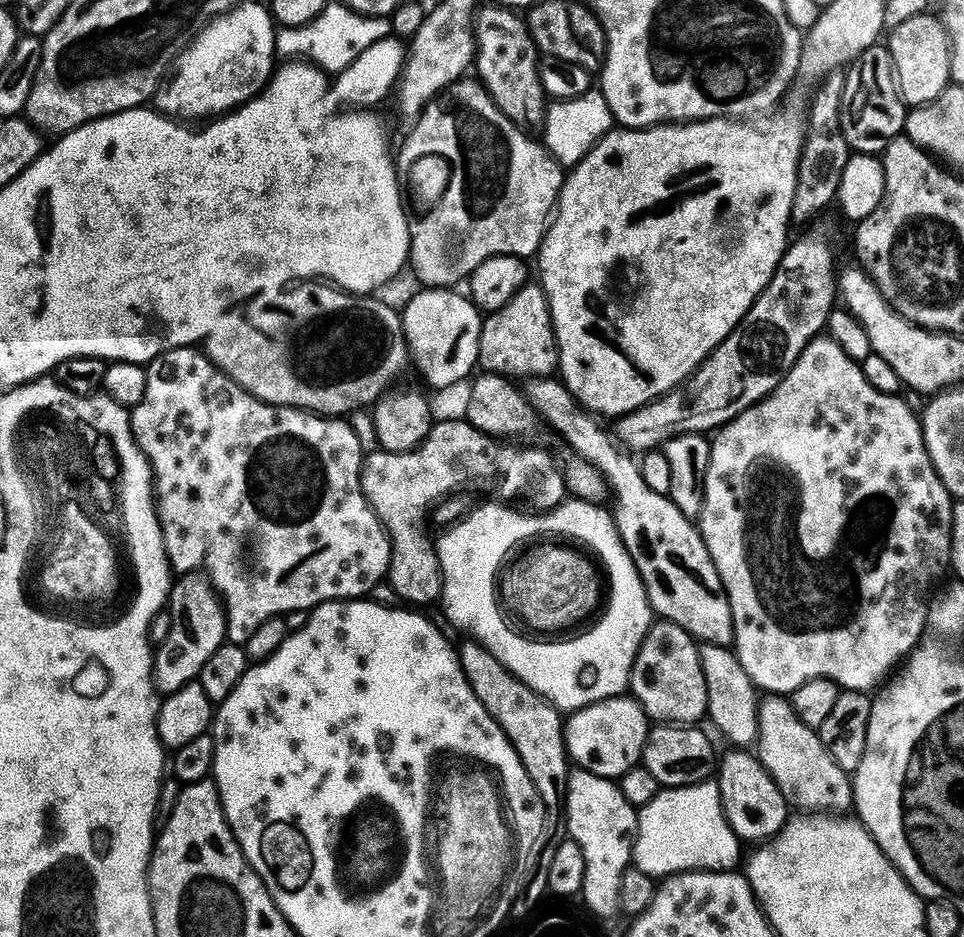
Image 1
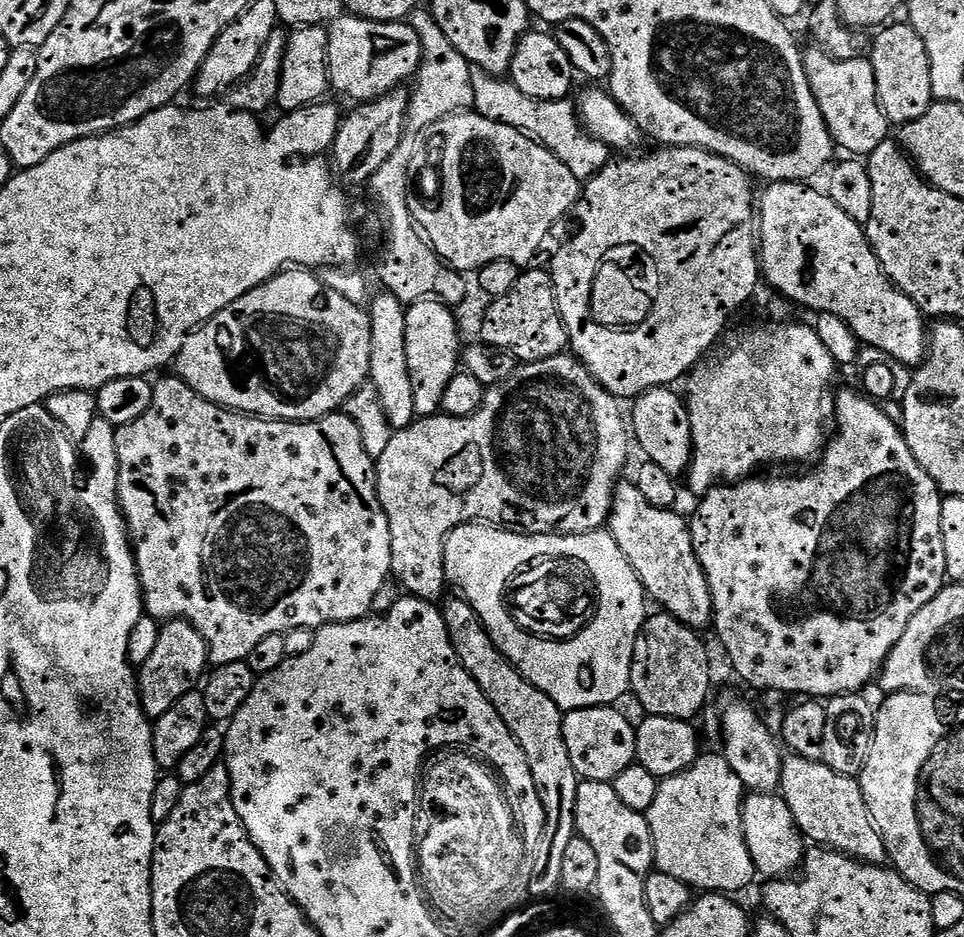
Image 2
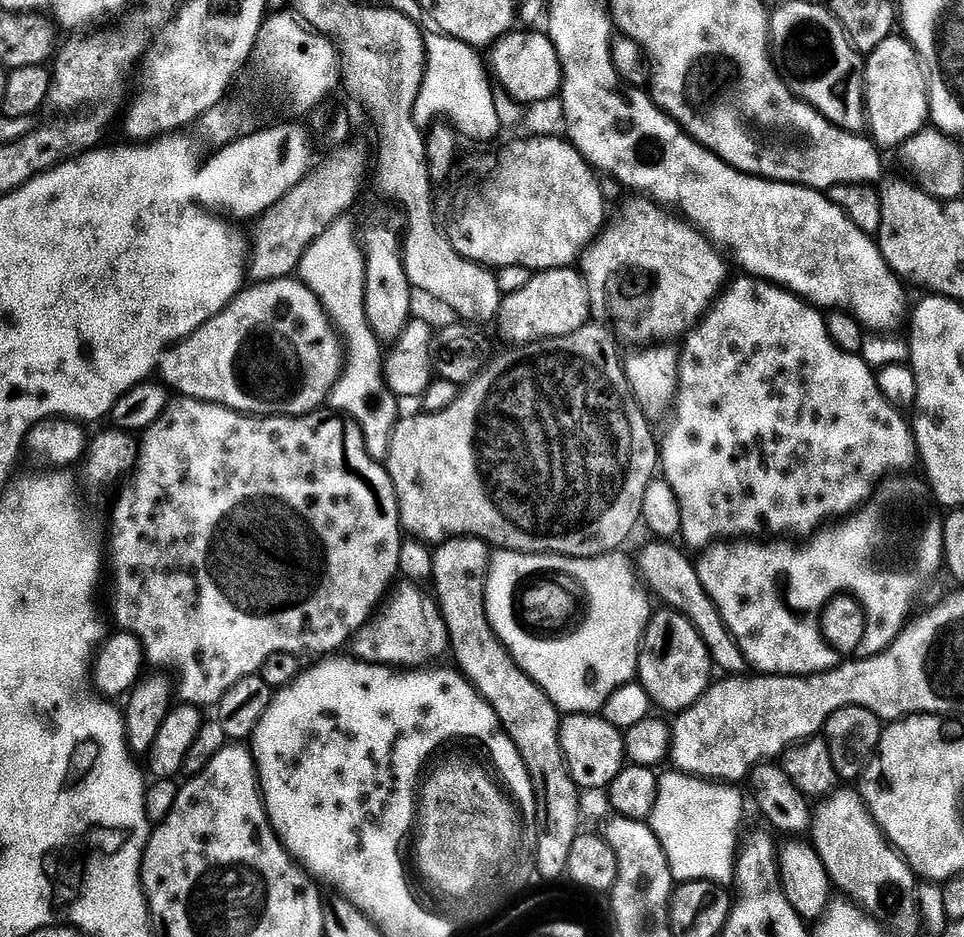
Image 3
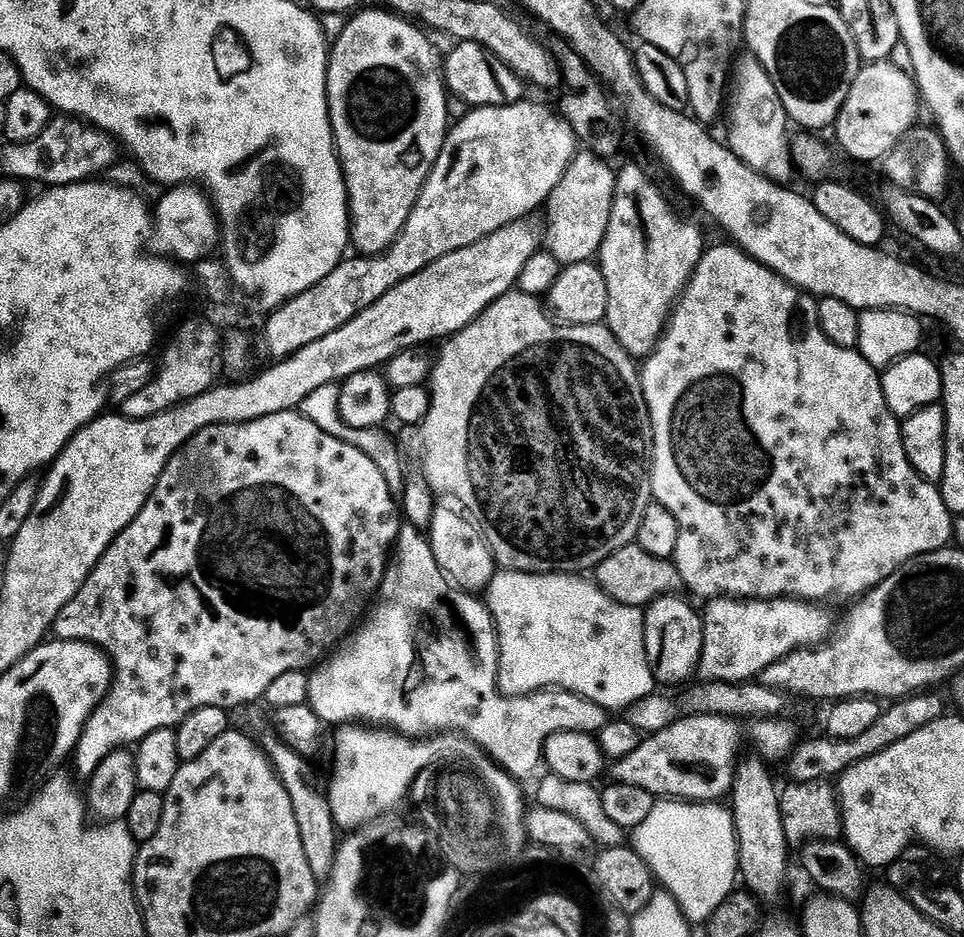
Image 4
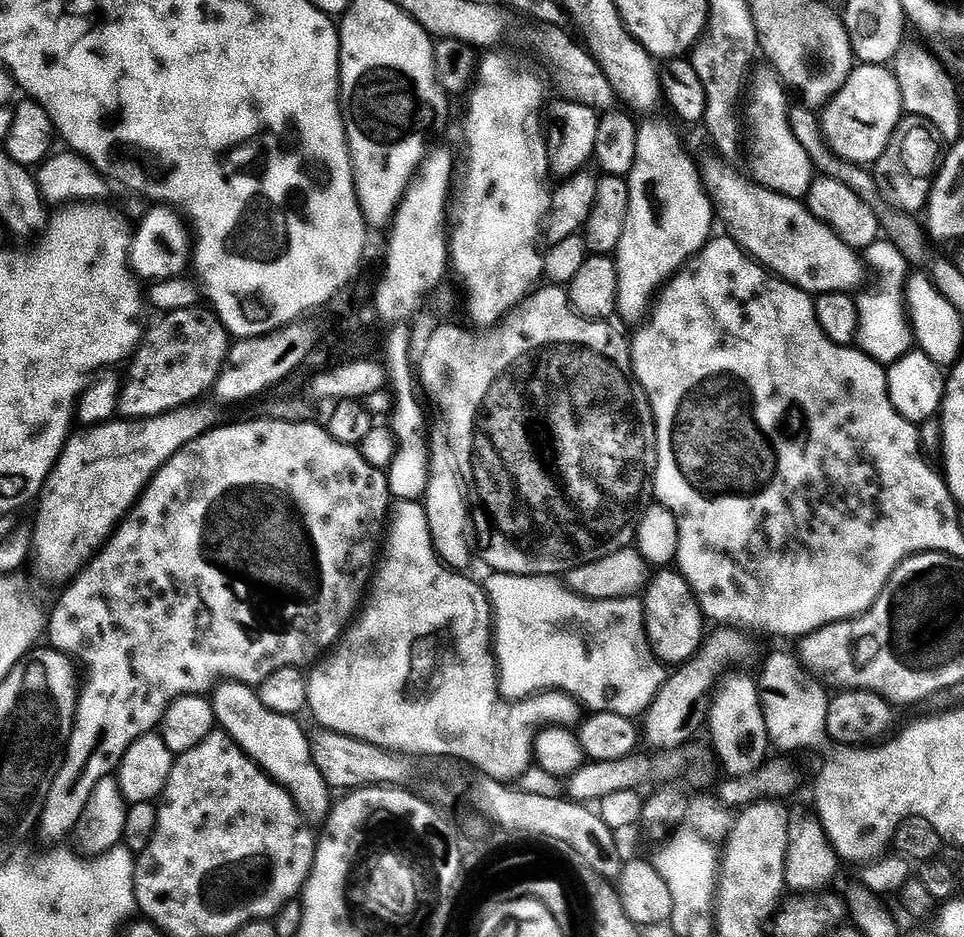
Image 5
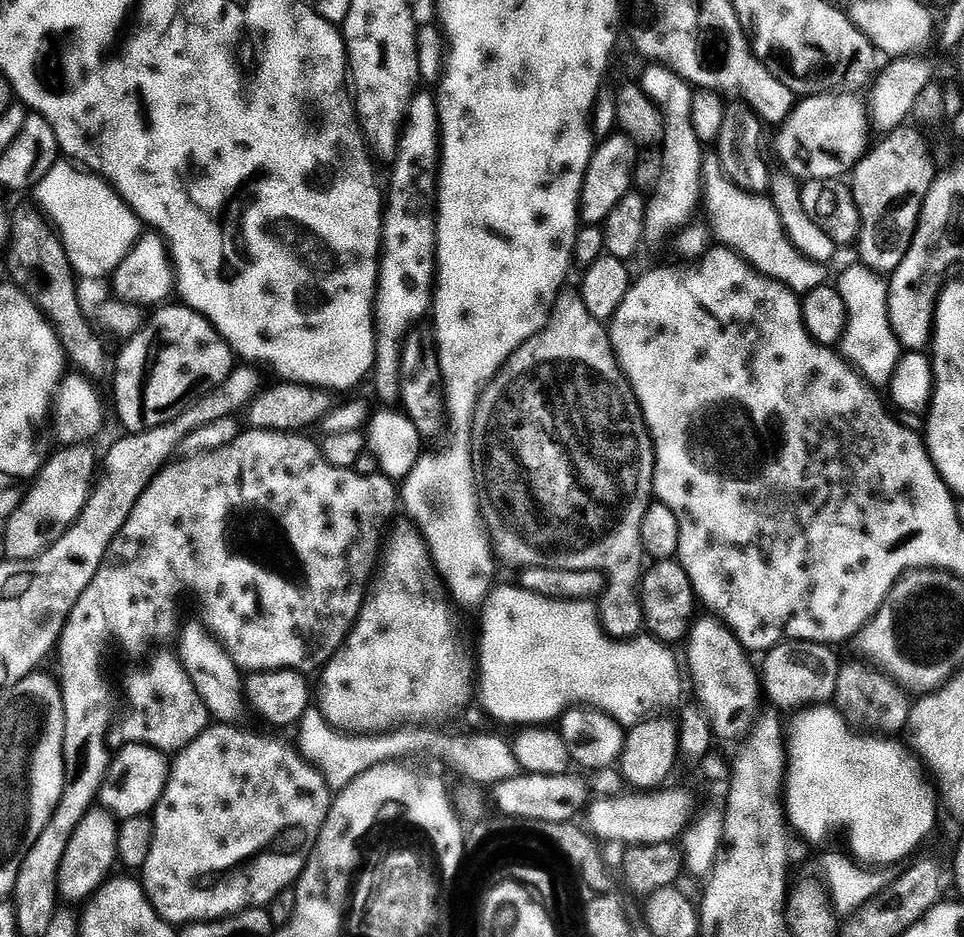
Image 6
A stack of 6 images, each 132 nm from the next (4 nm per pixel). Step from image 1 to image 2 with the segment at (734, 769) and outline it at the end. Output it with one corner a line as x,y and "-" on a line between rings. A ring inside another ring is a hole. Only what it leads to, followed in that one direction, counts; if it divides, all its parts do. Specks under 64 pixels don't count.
752,792
743,797
738,809
738,831
743,839
748,856
752,859
752,868
760,871
764,878
784,878
789,875
791,868
797,869
803,861
806,851
806,840
796,825
796,819
790,814
783,796
773,793

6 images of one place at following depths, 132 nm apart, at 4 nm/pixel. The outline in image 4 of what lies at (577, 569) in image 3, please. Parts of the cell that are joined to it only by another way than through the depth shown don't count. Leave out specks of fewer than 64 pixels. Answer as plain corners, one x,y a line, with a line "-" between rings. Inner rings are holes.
511,570
497,571
486,589
486,603
492,612
492,620
496,624
496,634
500,637
500,691
505,696
526,696
541,690
563,690
585,696
590,702
609,710
621,708
627,710
642,698
653,695
658,681
652,675
652,668
648,664
648,655
644,645
644,614
641,609
631,608
612,600
591,579
580,574
561,574
558,572
514,572

